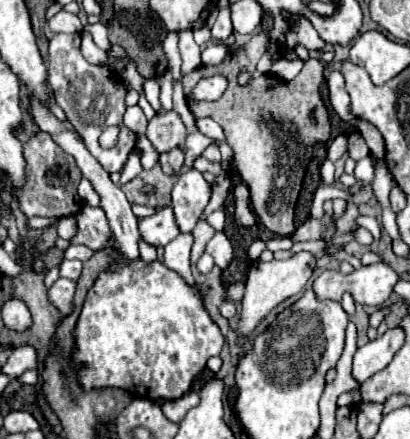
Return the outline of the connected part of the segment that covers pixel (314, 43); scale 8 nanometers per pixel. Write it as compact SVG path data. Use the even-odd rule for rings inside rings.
M300 16L298 18L298 32L290 32L288 38L286 38L286 44L290 48L294 48L296 44L302 44L308 50L320 50L324 46L324 40L318 36L318 32L310 24L310 20L306 20L304 16Z

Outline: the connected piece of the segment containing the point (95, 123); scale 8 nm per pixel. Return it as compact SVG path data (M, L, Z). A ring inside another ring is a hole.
M56 34L50 40L50 48L48 48L48 80L56 94L56 104L66 112L72 126L80 132L88 152L102 164L106 172L122 170L122 166L128 160L130 150L136 144L136 136L134 132L122 126L122 116L126 110L124 106L126 86L120 80L120 76L106 66L90 64L82 56L80 34ZM106 126L122 126L118 134L118 144L114 144L108 150L98 144L98 138Z

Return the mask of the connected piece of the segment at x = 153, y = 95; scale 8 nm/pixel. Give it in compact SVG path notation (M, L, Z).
M146 80L144 82L144 92L146 92L146 98L152 104L152 108L154 110L162 110L162 106L158 102L158 82L156 80Z

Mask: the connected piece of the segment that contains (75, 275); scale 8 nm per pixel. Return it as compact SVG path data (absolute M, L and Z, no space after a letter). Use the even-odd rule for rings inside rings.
M64 260L60 264L60 276L62 278L70 278L70 280L78 280L82 274L82 262L80 260Z

